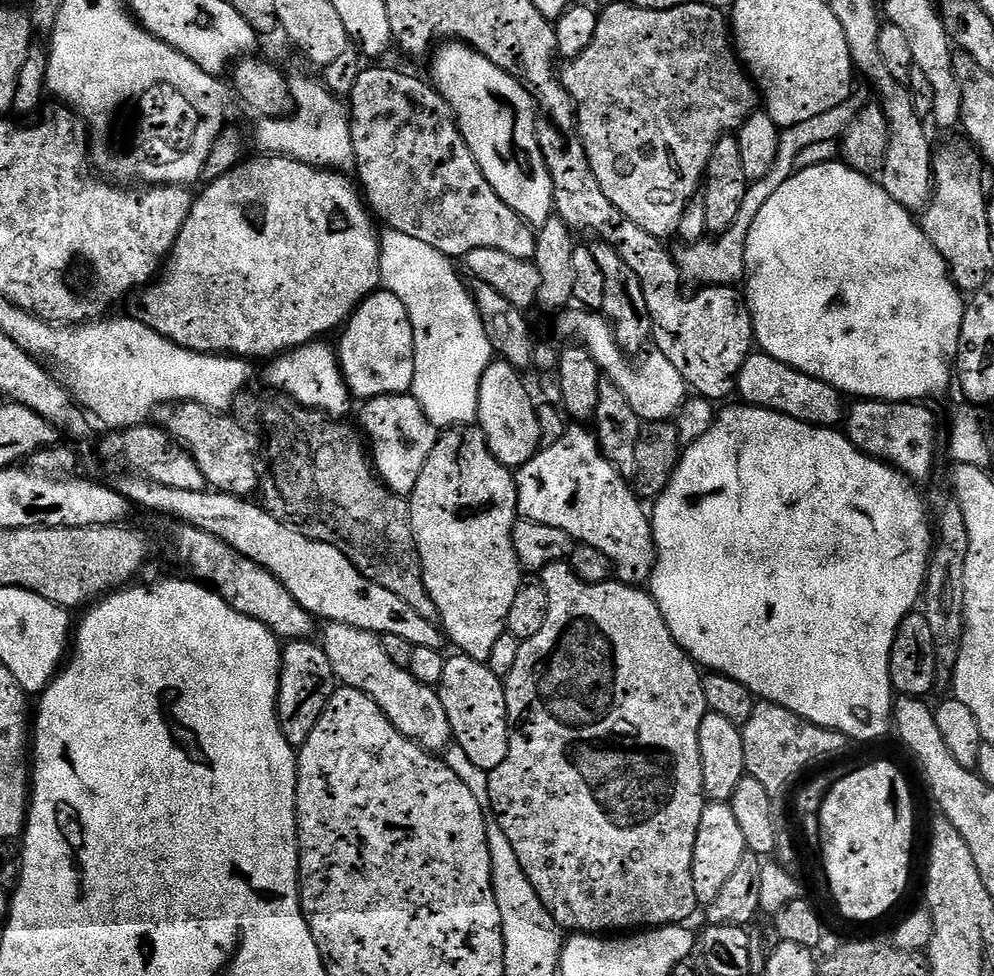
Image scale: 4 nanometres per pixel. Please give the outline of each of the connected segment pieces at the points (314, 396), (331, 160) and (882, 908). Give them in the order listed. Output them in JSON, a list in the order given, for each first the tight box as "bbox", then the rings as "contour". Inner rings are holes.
[{"bbox":[264,339,354,418],"contour":[[[323,339],[290,348],[281,352],[271,361],[264,372],[264,380],[277,393],[283,394],[295,404],[304,408],[313,408],[315,412],[325,412],[333,418],[347,417],[348,407],[354,403],[354,397],[348,390],[348,383],[340,372],[340,357],[337,349],[332,348]]]},{"bbox":[260,76,356,174],"contour":[[[292,76],[288,82],[292,91],[294,111],[283,118],[264,118],[260,123],[260,144],[265,153],[288,156],[315,168],[339,170],[348,174],[356,167],[354,142],[349,113],[336,101],[332,92],[327,92],[316,80],[308,76]]]},{"bbox":[818,760,916,920],"contour":[[[884,760],[841,775],[830,794],[826,794],[826,802],[822,802],[818,835],[824,876],[828,879],[828,888],[832,891],[837,910],[848,920],[876,920],[886,915],[907,890],[908,875],[912,872],[916,812],[912,809],[912,788],[907,778]]]}]

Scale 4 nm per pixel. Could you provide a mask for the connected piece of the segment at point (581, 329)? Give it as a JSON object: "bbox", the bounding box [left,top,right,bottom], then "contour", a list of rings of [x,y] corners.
{"bbox":[557,310,690,422],"contour":[[[564,310],[559,313],[557,330],[564,336],[573,336],[576,339],[573,341],[579,342],[592,355],[594,362],[606,377],[607,383],[618,386],[618,390],[626,394],[626,402],[634,406],[634,414],[638,414],[644,422],[671,421],[683,408],[684,401],[689,399],[690,389],[682,374],[678,374],[677,368],[670,363],[670,358],[652,350],[647,353],[648,364],[635,368],[631,364],[633,361],[625,355],[616,341],[615,330],[605,315],[596,310],[570,311]]]}

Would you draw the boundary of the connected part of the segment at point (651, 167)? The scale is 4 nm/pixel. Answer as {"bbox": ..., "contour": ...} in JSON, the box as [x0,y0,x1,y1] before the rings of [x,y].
{"bbox":[559,2,737,237],"contour":[[[624,2],[624,4],[612,4],[605,12],[599,13],[593,40],[580,54],[567,61],[563,65],[564,69],[562,67],[559,69],[559,80],[564,84],[564,89],[569,92],[573,104],[576,105],[576,128],[598,185],[601,186],[603,194],[606,194],[606,198],[610,198],[610,202],[614,202],[614,206],[618,206],[618,210],[622,210],[622,214],[630,218],[630,222],[634,222],[651,236],[675,237],[680,231],[682,214],[686,206],[693,196],[701,191],[707,163],[710,162],[714,146],[718,145],[719,140],[729,131],[728,119],[732,116],[732,96],[728,93],[727,86],[720,81],[720,64],[735,65],[737,60],[734,44],[730,39],[730,24],[721,9],[711,8],[702,2],[689,2],[686,6],[677,8],[650,10]]]}

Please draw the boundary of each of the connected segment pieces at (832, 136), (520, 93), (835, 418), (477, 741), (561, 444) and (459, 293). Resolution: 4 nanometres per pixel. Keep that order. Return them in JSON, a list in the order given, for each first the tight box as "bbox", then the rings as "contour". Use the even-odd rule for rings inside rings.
[{"bbox":[675,94,866,286],"contour":[[[853,94],[844,100],[834,110],[826,110],[826,114],[818,114],[818,118],[810,118],[807,122],[798,122],[794,126],[783,129],[778,142],[778,158],[774,158],[774,166],[770,166],[770,174],[761,180],[753,180],[748,185],[748,192],[742,202],[741,209],[733,225],[715,238],[705,238],[696,244],[684,244],[681,252],[675,253],[676,266],[681,277],[695,286],[736,286],[745,279],[744,259],[746,258],[746,238],[750,234],[750,226],[754,226],[754,218],[758,218],[758,210],[770,202],[774,190],[782,186],[797,171],[795,163],[798,154],[818,142],[839,141],[846,134],[846,130],[860,117],[866,100],[859,94]]]},{"bbox":[430,42,554,229],"contour":[[[444,42],[435,52],[430,83],[452,107],[456,125],[464,136],[466,146],[470,146],[486,182],[490,182],[498,198],[502,198],[502,202],[506,202],[510,210],[514,210],[527,224],[531,224],[533,229],[541,228],[554,216],[554,199],[552,176],[537,136],[538,104],[533,93],[515,75],[500,69],[490,58],[469,48],[467,44]]]},{"bbox":[737,352,846,427],"contour":[[[761,352],[752,353],[743,364],[737,380],[737,393],[745,403],[753,407],[772,409],[816,427],[839,425],[839,420],[841,423],[846,416],[845,397],[837,388]]]},{"bbox":[438,654,508,774],"contour":[[[463,654],[449,655],[444,662],[442,682],[438,685],[440,701],[450,718],[452,738],[455,747],[464,751],[464,756],[484,774],[493,772],[502,762],[506,762],[508,753],[508,711],[504,680],[495,676],[487,663],[475,660]]]},{"bbox":[515,427,656,585],"contour":[[[565,427],[558,442],[541,447],[515,473],[519,515],[546,526],[558,526],[566,530],[573,541],[602,550],[612,563],[612,571],[619,583],[647,585],[656,565],[656,543],[649,513],[633,485],[604,457],[600,441],[584,428],[587,427]]]},{"bbox":[380,230,494,430],"contour":[[[384,230],[380,238],[380,281],[383,291],[402,298],[406,314],[410,314],[410,326],[414,330],[414,382],[411,395],[424,408],[425,416],[439,430],[477,423],[480,407],[480,383],[482,374],[492,365],[494,353],[483,328],[483,320],[476,308],[465,277],[456,273],[453,257],[443,256],[434,246],[426,246],[418,238],[410,238],[401,232]]]}]

